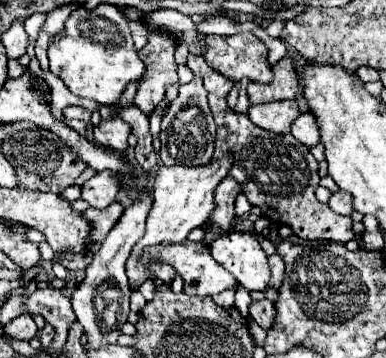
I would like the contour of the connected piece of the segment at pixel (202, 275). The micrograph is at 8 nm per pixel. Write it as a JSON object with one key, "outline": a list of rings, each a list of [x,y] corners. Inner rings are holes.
{"outline":[[[195,241],[161,243],[157,247],[145,247],[141,261],[145,265],[149,265],[149,263],[167,263],[167,265],[175,267],[175,271],[183,277],[183,290],[189,295],[215,295],[215,293],[219,293],[227,287],[237,287],[237,279],[213,259],[209,247],[203,241],[197,241],[197,243]]]}

